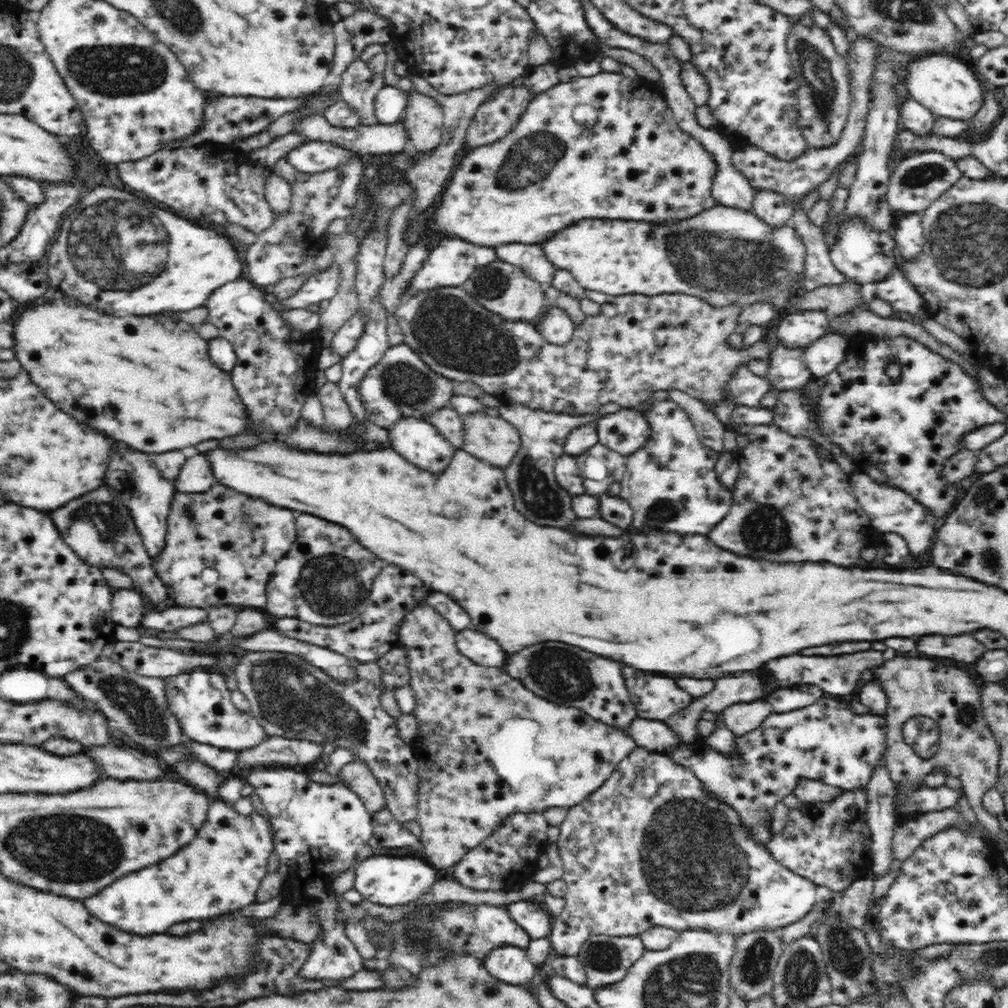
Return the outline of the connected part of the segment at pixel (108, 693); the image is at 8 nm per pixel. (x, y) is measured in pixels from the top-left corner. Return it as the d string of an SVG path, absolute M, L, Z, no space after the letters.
M102 656L85 669L66 674L62 679L82 697L96 701L112 722L110 725L126 733L130 740L142 746L142 750L148 754L166 745L170 746L186 740L177 721L167 709L161 678L126 672L119 664Z

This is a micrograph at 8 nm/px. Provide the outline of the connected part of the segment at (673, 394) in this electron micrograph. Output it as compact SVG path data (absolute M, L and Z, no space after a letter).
M668 389L668 398L675 400L678 402L686 413L690 415L690 419L694 423L694 427L698 431L699 438L701 439L701 443L706 447L714 450L716 453L719 453L724 449L724 435L728 428L724 426L724 423L718 419L718 415L712 411L712 409L708 408L705 403L701 400L698 400L696 397L690 395L690 393L684 392L680 389Z

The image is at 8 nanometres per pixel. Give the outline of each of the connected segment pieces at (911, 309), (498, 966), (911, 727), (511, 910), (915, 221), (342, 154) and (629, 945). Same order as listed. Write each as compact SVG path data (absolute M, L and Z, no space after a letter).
M896 268L874 284L874 298L887 302L894 311L906 312L912 316L927 308L915 286L906 280L903 272Z
M505 946L492 950L482 963L493 978L517 988L530 982L537 969L529 954L519 946Z
M910 718L902 728L904 738L922 757L933 755L938 748L939 732L931 718Z
M526 899L510 901L502 906L507 915L523 928L531 938L547 937L550 934L550 915L535 903Z
M899 212L895 214L891 233L895 240L897 254L914 258L922 250L925 238L921 220L922 215L919 213Z
M308 141L292 148L284 156L284 161L298 171L305 173L318 172L336 166L338 163L352 160L356 153L346 151L334 144Z
M593 934L582 943L576 957L584 967L587 976L586 986L594 990L621 982L625 978L630 966L642 956L644 951L645 948L639 935L615 937L607 934Z

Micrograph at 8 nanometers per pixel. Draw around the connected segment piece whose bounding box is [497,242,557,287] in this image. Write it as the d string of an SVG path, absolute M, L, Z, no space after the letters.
M506 244L497 250L497 258L504 262L519 266L524 274L539 282L542 286L549 286L557 268L548 262L542 254L542 248L536 244Z

